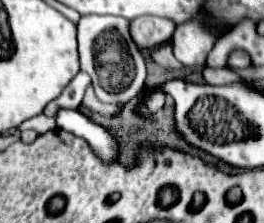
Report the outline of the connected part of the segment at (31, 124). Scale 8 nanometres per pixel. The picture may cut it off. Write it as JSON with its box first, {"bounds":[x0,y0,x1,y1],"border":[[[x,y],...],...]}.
{"bounds":[18,115,56,133],"border":[[[38,115],[38,117],[32,117],[32,119],[24,121],[18,129],[20,129],[20,131],[34,129],[36,133],[46,133],[46,131],[56,129],[56,121],[54,121],[54,117],[44,117],[44,115]]]}

